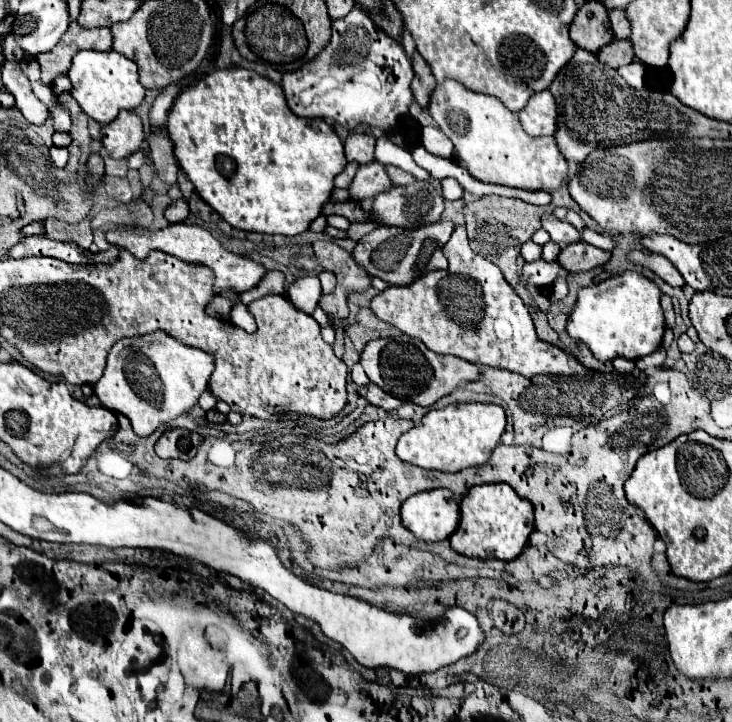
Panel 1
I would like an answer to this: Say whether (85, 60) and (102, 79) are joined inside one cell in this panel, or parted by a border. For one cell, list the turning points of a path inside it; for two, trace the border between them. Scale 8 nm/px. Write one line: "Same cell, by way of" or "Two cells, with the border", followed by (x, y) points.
Same cell, by way of (96, 66)

